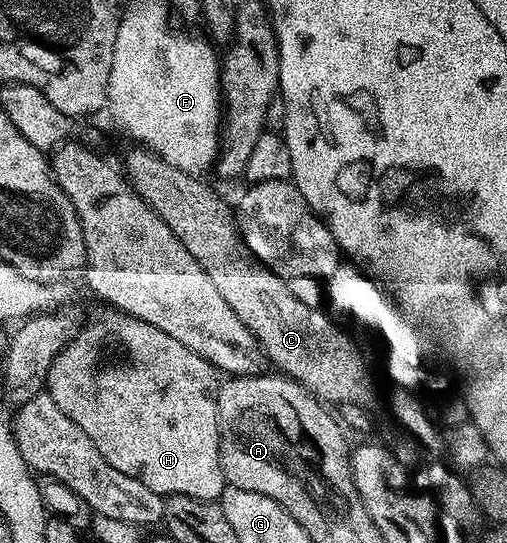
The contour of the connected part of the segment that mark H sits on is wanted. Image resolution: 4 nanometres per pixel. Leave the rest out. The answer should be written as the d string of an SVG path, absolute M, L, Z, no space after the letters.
M124 312L121 316L106 316L106 320L102 320L102 324L98 323L96 326L83 329L70 341L70 352L66 352L66 356L62 356L61 359L56 358L44 372L45 391L52 398L52 402L60 410L64 410L64 414L68 414L68 418L72 418L72 422L76 422L76 426L80 426L80 430L84 430L84 434L88 434L88 438L92 438L96 450L100 450L100 454L104 454L104 458L112 466L116 466L116 470L136 478L145 488L151 488L153 492L191 496L197 500L211 502L217 501L221 497L224 487L220 454L218 453L218 402L214 376L216 377L214 365L204 358L200 358L192 350L188 350L188 346L176 342L176 338L164 334L164 330L135 316L128 316Z

